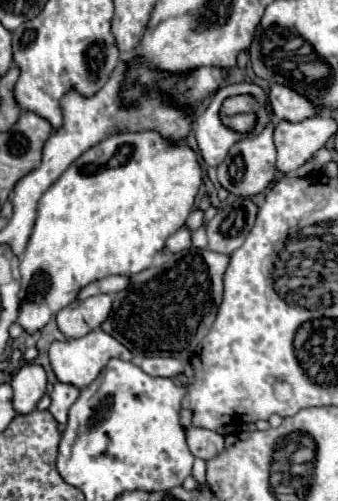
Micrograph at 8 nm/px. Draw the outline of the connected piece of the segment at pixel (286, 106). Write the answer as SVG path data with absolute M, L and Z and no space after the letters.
M272 84L270 86L270 108L272 114L278 120L288 120L288 122L300 122L306 120L314 114L318 114L318 110L300 94L296 94L294 90L282 86L282 84Z

